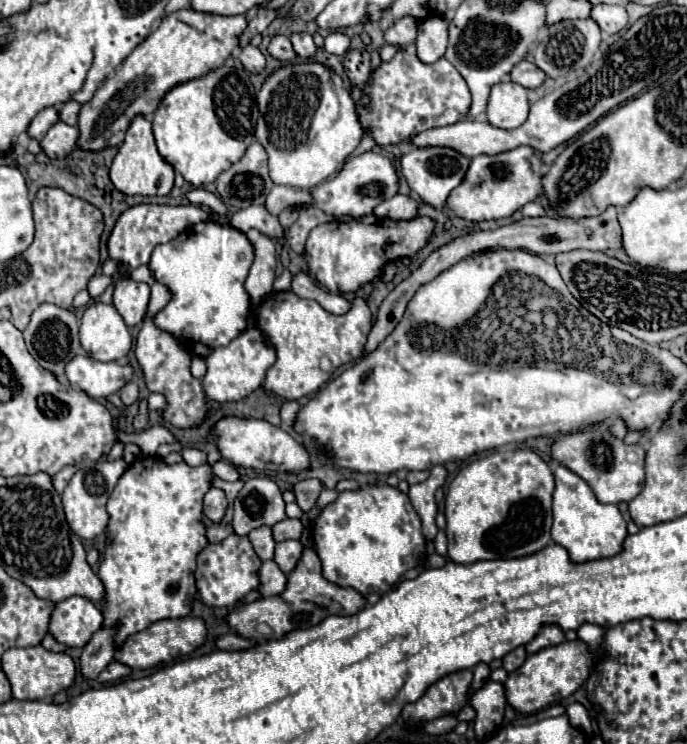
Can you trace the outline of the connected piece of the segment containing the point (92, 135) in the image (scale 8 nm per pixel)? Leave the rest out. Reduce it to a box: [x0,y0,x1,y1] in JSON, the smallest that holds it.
[77,8,245,152]

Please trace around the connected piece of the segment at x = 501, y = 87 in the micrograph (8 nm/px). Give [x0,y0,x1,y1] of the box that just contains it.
[487,82,529,128]

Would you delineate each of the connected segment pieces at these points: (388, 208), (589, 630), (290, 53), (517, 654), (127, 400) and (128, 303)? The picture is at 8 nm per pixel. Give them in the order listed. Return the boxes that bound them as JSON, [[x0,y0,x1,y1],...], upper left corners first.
[[373,194,417,220],[577,624,605,648],[267,36,297,62],[503,646,527,672],[119,380,139,406],[113,278,149,326]]

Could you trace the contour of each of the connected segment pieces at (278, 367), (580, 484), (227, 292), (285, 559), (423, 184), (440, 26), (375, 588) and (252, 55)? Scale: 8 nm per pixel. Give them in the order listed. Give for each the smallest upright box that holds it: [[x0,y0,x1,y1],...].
[[255,290,371,400],[551,464,627,564],[149,220,253,356],[273,540,303,574],[399,146,469,208],[417,16,447,64],[313,486,425,594],[239,44,265,72]]

